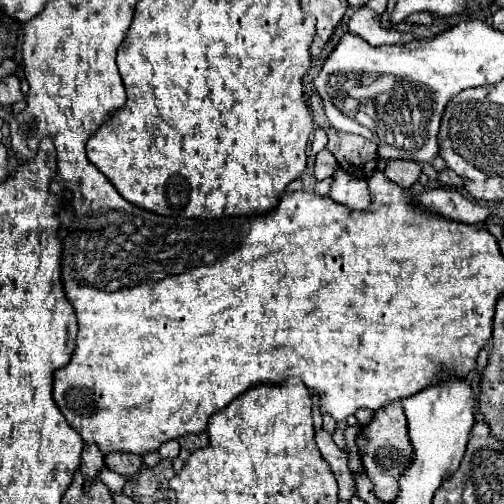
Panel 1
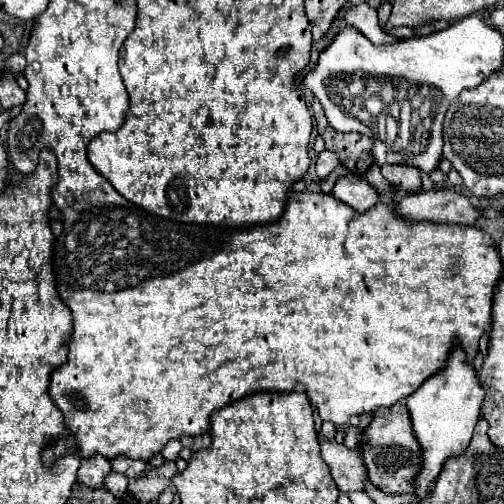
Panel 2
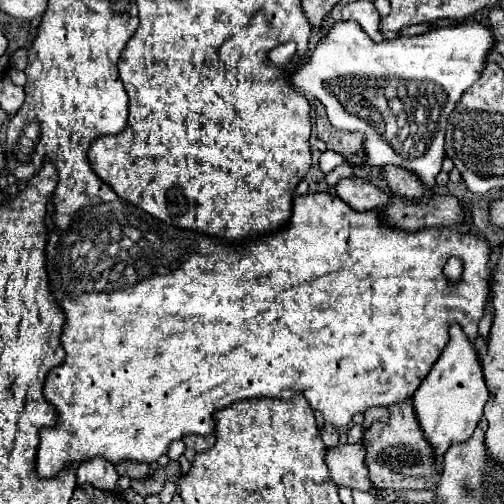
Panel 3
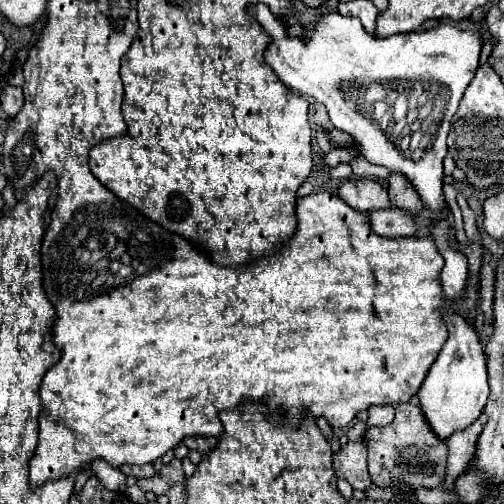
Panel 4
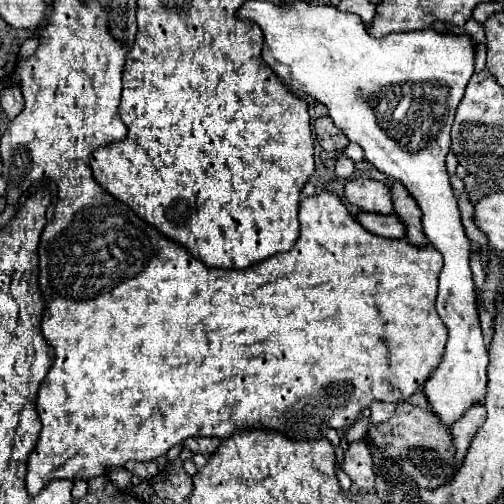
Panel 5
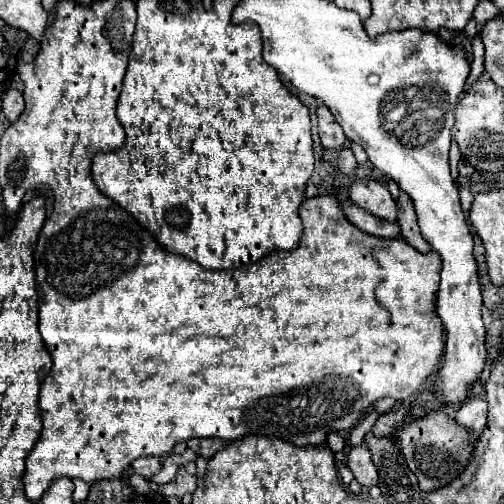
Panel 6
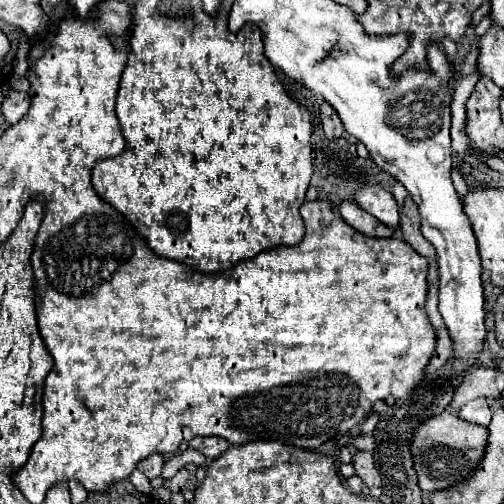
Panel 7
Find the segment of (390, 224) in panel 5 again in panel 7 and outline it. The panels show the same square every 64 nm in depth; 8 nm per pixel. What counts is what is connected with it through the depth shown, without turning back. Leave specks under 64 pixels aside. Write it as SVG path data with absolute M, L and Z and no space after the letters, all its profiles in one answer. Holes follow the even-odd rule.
M344 200L340 204L340 214L352 228L356 228L358 232L368 234L372 238L390 238L394 234L392 228L388 228L386 224L382 224L380 220L376 220L374 216L370 216L368 212L364 212L358 204L354 204L350 200Z

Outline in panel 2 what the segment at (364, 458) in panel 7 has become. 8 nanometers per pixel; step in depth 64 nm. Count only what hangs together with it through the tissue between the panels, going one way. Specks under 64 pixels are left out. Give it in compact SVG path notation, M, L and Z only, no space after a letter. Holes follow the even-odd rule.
M320 436L320 450L324 462L330 466L332 478L340 492L350 494L362 490L366 480L366 468L360 450L348 450L344 444L336 440L328 440Z

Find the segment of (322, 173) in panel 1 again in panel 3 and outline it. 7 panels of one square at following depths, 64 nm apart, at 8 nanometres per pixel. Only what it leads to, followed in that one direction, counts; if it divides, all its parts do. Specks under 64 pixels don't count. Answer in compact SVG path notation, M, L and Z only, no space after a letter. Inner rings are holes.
M326 150L326 152L322 152L322 156L320 156L320 170L324 172L324 174L328 174L328 172L332 172L336 166L340 166L340 164L344 164L344 158L338 154L338 152L332 152L332 150Z

